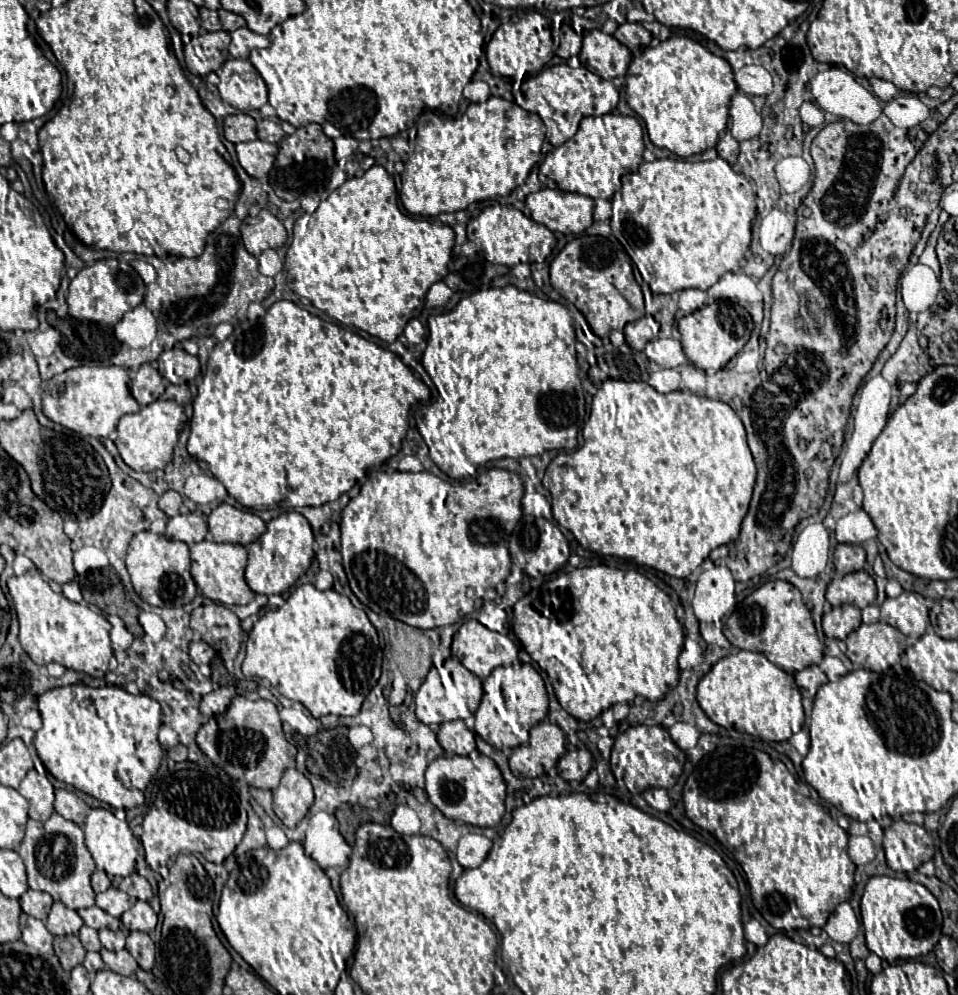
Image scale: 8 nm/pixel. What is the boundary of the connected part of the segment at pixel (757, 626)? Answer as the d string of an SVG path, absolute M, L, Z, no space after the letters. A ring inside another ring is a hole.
M779 579L767 581L737 605L727 619L725 635L733 647L763 653L773 665L789 675L795 675L809 665L819 665L823 659L823 643L817 637L811 611L803 603L799 589Z

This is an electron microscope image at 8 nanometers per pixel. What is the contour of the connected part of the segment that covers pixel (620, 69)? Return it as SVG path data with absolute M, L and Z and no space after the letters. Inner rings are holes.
M593 29L584 34L579 61L591 73L603 79L615 79L627 73L631 51L613 35L607 35L601 29Z

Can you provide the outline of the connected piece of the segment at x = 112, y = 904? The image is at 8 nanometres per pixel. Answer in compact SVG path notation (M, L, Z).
M109 887L107 891L99 893L95 899L97 899L97 905L113 917L121 917L127 909L131 909L129 895L117 887Z

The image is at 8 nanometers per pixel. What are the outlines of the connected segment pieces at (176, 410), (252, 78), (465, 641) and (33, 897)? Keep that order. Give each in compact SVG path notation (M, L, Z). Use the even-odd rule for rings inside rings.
M157 399L151 405L141 407L139 413L123 415L117 425L115 445L121 459L135 471L157 471L173 459L173 447L179 439L179 429L183 423L183 407L175 401Z
M227 59L223 67L217 71L221 83L219 83L219 95L225 103L229 103L235 109L241 111L251 111L251 109L261 109L267 103L267 85L261 79L261 75L255 71L255 67L247 59Z
M469 619L455 633L451 651L471 673L485 679L495 667L518 659L519 647L508 635L489 631L477 619Z
M29 889L29 891L19 899L19 903L21 903L21 909L23 909L27 915L45 921L47 915L49 915L49 909L51 909L51 905L53 905L53 899L51 899L51 895L45 893L45 891L33 891L33 889Z

